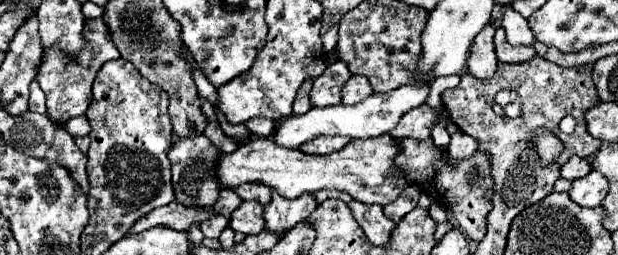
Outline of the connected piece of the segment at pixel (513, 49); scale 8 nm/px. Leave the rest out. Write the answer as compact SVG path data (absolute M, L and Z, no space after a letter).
M501 27L495 31L495 51L501 63L523 63L537 55L529 45L509 45Z

